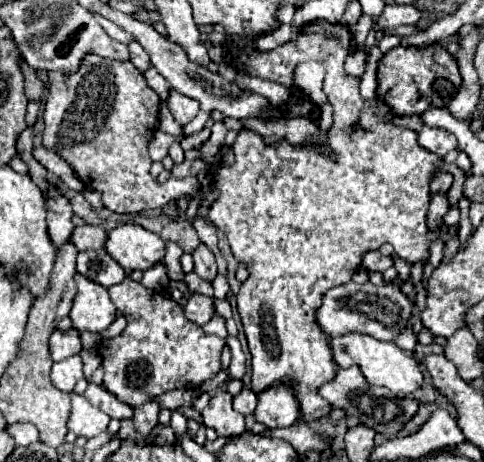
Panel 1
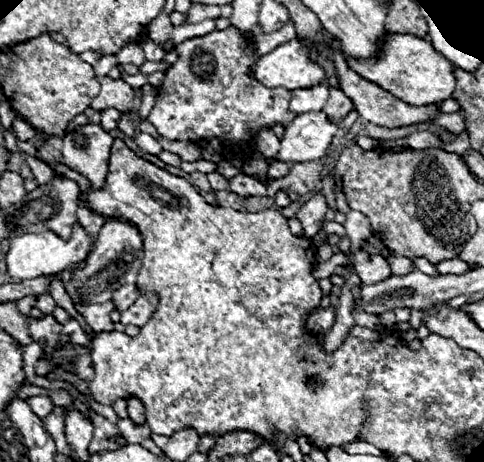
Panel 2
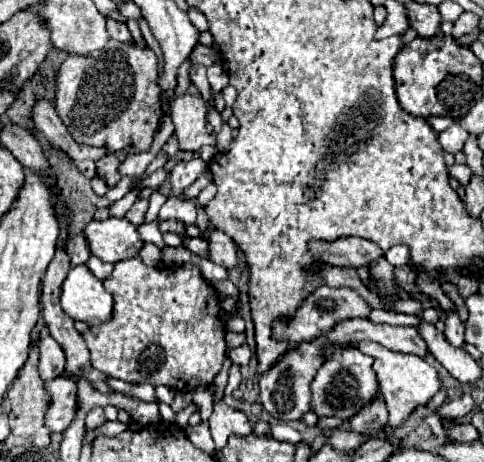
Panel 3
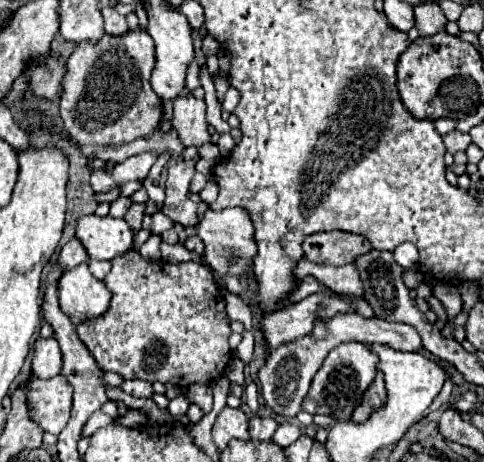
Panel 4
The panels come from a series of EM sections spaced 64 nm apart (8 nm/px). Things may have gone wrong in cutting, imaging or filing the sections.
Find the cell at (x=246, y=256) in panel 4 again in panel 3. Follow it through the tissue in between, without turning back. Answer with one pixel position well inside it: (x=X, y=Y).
(x=224, y=251)

